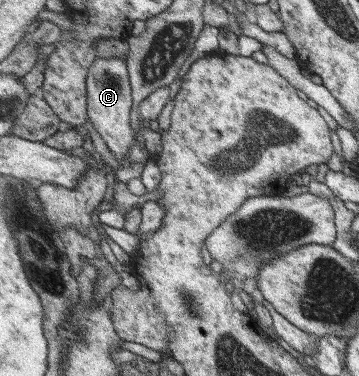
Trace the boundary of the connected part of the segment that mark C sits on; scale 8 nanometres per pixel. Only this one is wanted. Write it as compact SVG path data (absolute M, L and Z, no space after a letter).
M96 58L88 68L88 121L91 121L96 133L100 135L114 159L123 168L128 165L124 155L136 138L136 133L130 126L131 89L128 83L128 69L124 60Z

